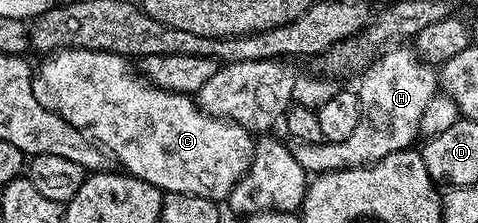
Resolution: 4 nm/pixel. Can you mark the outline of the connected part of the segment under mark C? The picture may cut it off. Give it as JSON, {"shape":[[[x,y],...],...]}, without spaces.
{"shape":[[[72,46],[47,54],[43,59],[46,60],[36,67],[36,78],[33,80],[34,94],[43,107],[58,115],[69,127],[81,132],[103,152],[111,156],[114,154],[122,162],[123,172],[148,181],[164,193],[184,193],[226,201],[238,178],[250,167],[250,158],[254,155],[251,132],[238,123],[210,115],[189,95],[165,91],[141,74],[129,75],[126,70],[131,60],[127,56]]]}

